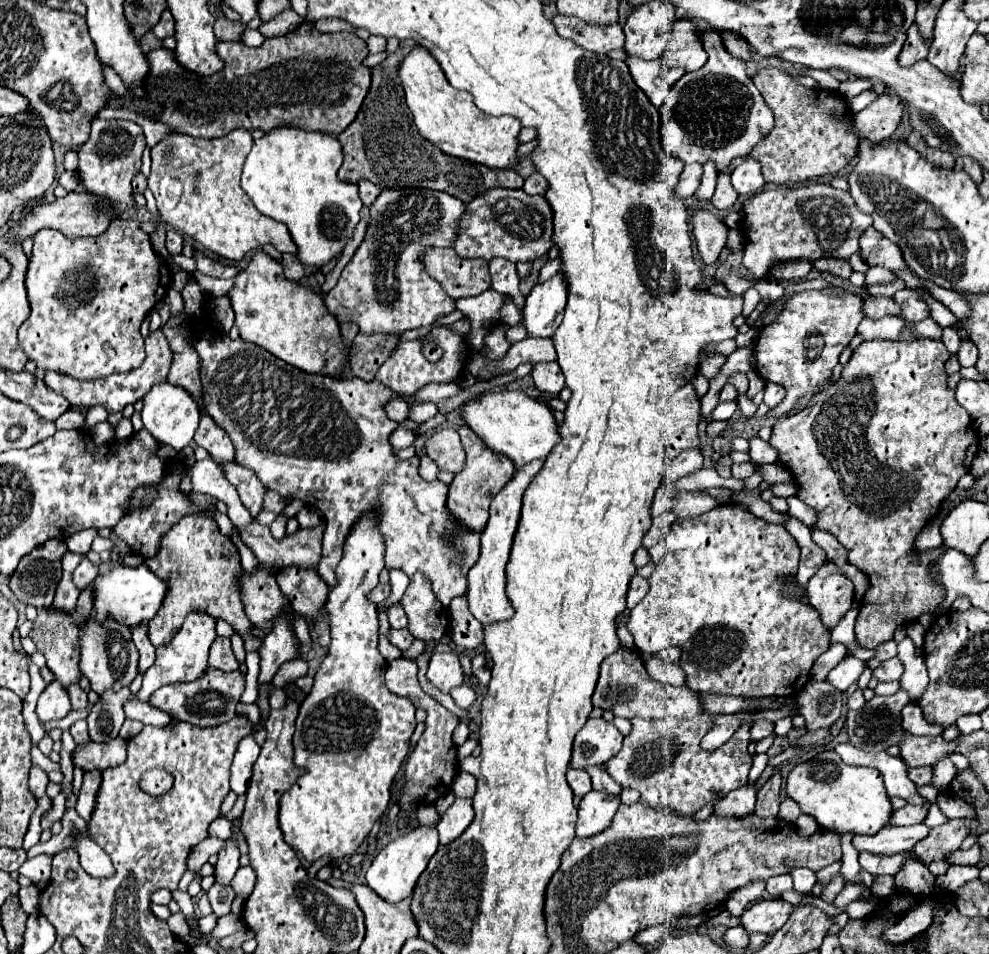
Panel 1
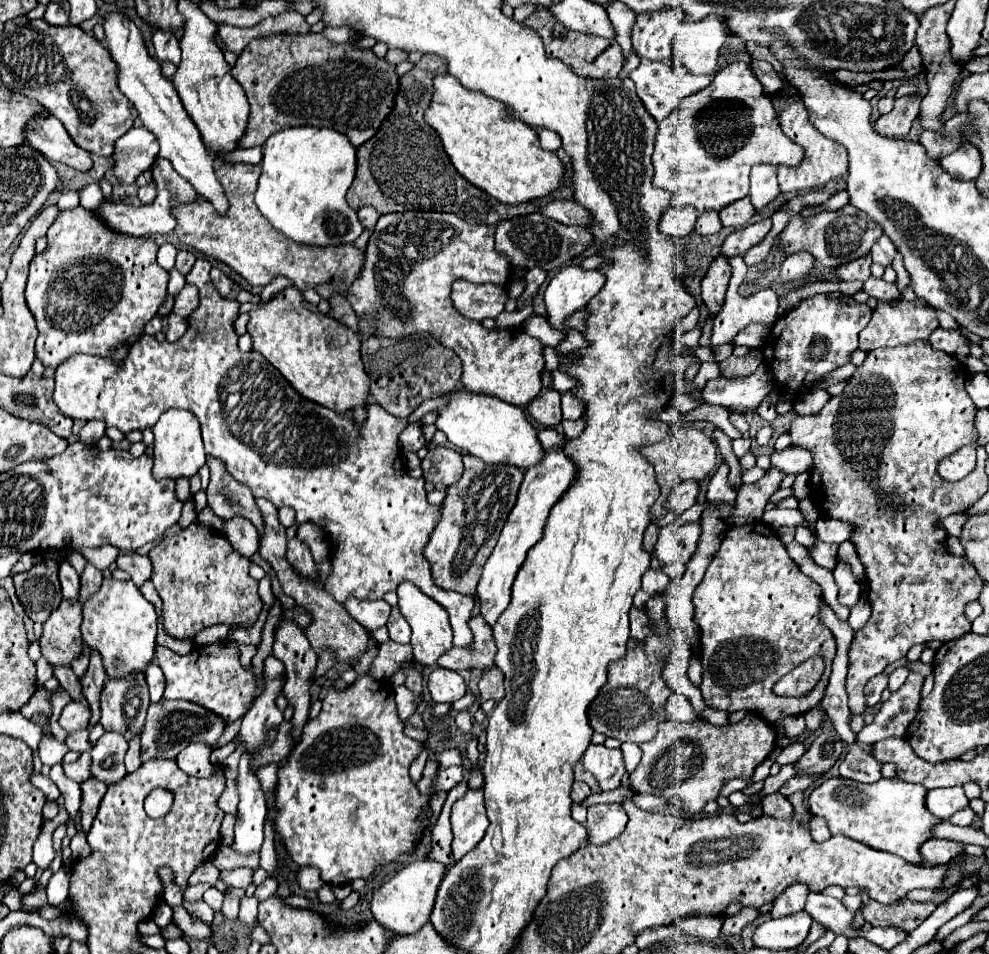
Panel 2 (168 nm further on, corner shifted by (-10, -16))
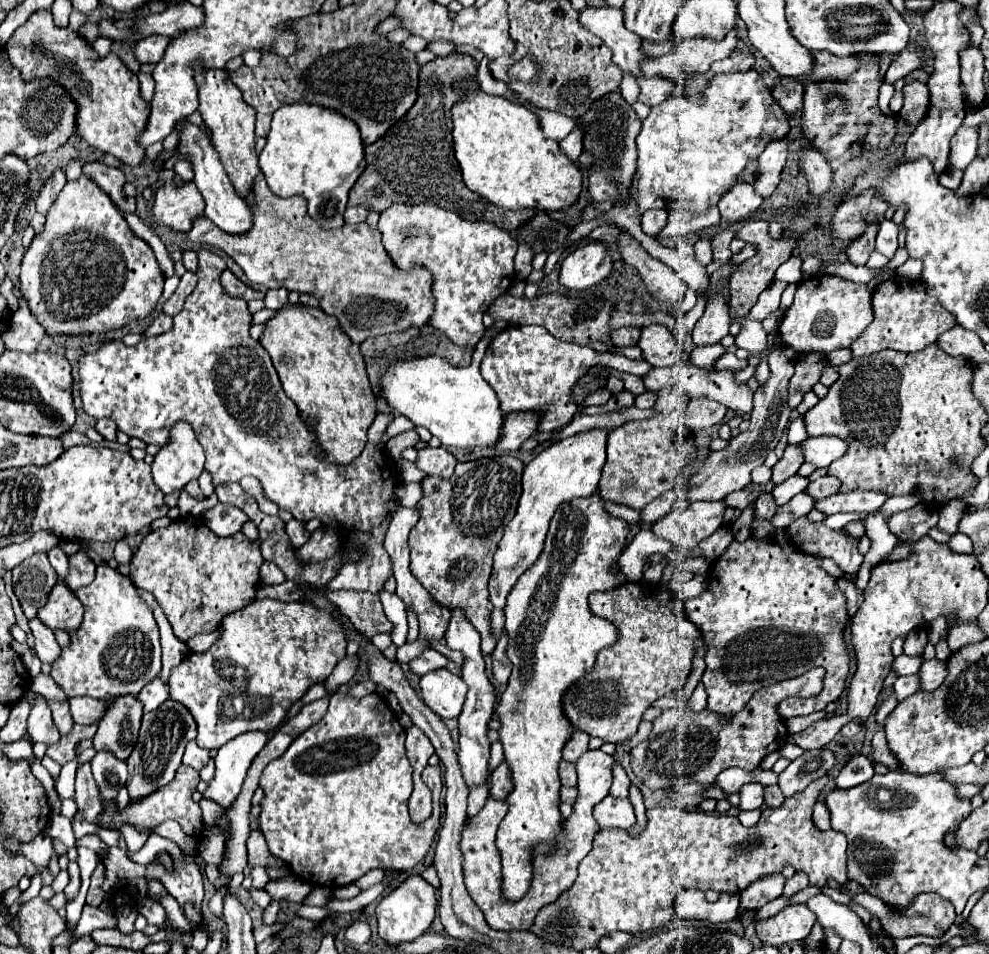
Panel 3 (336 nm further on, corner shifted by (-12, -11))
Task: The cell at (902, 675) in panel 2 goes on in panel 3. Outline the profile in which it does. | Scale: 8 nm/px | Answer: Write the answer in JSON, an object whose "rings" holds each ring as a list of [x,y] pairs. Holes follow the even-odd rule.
{"rings":[[[909,675],[909,677],[897,677],[895,681],[895,697],[897,701],[907,699],[909,695],[919,691],[919,683],[917,683],[917,675]]]}

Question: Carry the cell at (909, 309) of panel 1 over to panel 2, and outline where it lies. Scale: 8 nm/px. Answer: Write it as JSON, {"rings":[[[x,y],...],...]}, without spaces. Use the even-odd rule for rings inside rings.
{"rings":[[[937,328],[931,334],[929,344],[935,350],[941,350],[941,352],[947,352],[949,356],[955,356],[957,360],[965,360],[969,356],[967,338],[959,330],[943,330],[943,328]]]}

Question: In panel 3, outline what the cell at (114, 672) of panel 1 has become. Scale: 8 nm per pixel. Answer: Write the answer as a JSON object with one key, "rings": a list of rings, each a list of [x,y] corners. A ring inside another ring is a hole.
{"rings":[[[119,695],[109,701],[109,707],[99,721],[99,729],[93,737],[97,751],[109,749],[119,759],[127,759],[137,743],[141,727],[143,705],[133,695]]]}

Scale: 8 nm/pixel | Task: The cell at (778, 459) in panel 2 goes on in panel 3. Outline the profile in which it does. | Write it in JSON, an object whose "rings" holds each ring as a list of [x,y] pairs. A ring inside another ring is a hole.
{"rings":[[[807,437],[797,445],[807,463],[813,463],[817,469],[829,467],[833,459],[839,459],[845,453],[845,441],[837,437]]]}

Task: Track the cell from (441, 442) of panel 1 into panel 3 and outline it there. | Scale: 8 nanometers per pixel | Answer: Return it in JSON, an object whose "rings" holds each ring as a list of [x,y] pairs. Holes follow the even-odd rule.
{"rings":[[[425,447],[425,449],[419,451],[415,463],[425,475],[435,475],[435,477],[449,479],[453,475],[453,471],[455,471],[457,459],[445,447],[437,447],[437,449]]]}

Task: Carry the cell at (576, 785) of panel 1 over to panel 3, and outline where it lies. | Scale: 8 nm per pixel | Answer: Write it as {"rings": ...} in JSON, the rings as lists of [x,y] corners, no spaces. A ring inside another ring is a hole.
{"rings":[[[561,761],[559,777],[561,777],[563,787],[577,787],[577,771],[575,771],[575,765],[573,765],[573,763]]]}

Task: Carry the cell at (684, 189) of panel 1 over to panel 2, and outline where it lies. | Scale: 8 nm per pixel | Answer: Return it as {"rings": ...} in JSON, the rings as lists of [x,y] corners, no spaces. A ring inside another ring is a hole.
{"rings":[[[669,208],[659,218],[659,232],[673,238],[683,238],[693,230],[697,220],[695,216],[695,208]]]}

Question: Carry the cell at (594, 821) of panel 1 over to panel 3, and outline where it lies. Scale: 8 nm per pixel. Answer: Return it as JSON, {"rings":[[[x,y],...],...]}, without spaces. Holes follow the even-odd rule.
{"rings":[[[607,795],[595,805],[593,815],[601,829],[625,829],[635,824],[635,813],[629,799],[617,799]]]}

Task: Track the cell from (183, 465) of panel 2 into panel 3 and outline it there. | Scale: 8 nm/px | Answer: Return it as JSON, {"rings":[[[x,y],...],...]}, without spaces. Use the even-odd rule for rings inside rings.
{"rings":[[[179,421],[171,427],[169,441],[159,449],[159,453],[155,455],[155,461],[151,463],[153,481],[163,493],[171,493],[175,489],[183,489],[191,479],[197,479],[203,471],[203,465],[205,465],[205,451],[197,441],[193,427],[185,421]]]}

